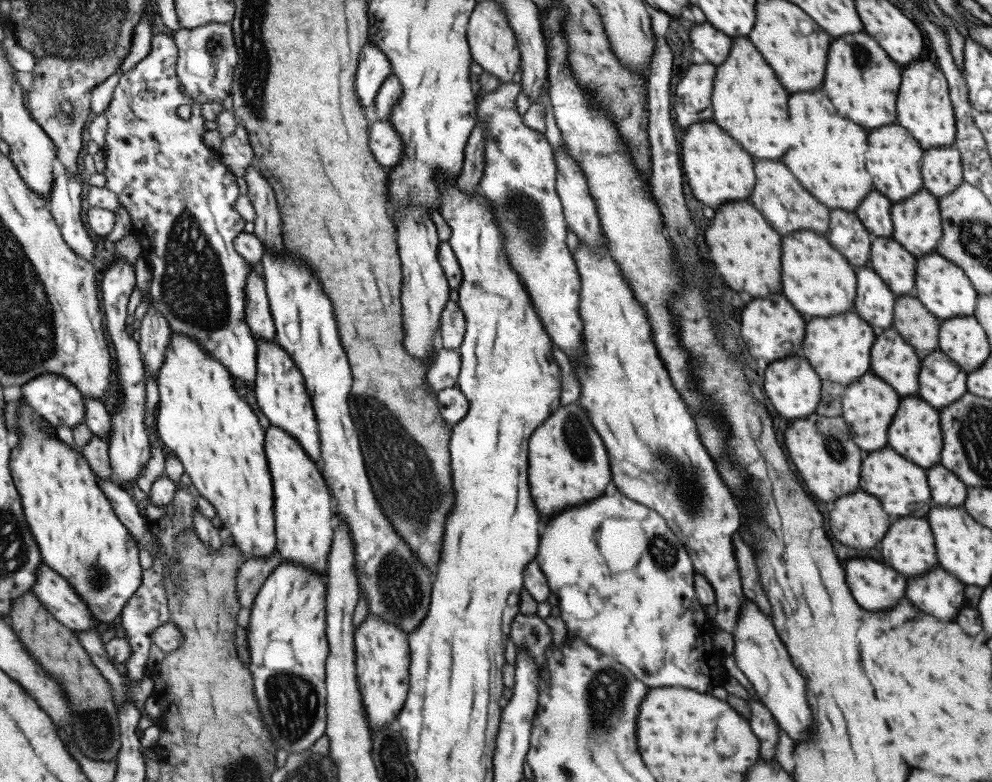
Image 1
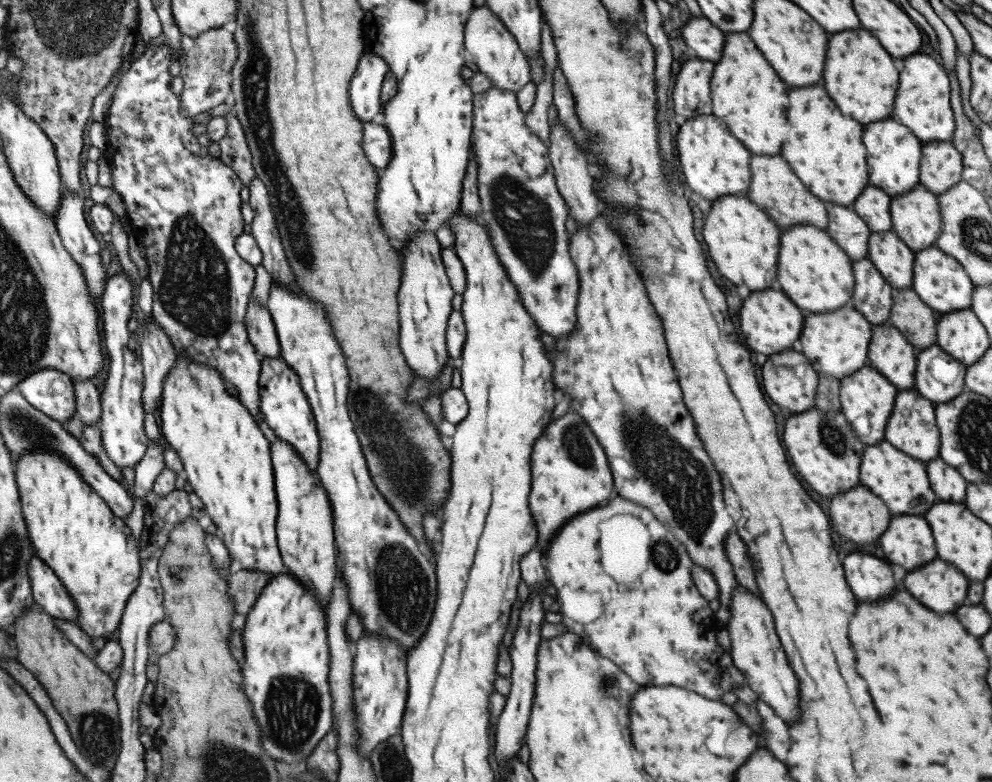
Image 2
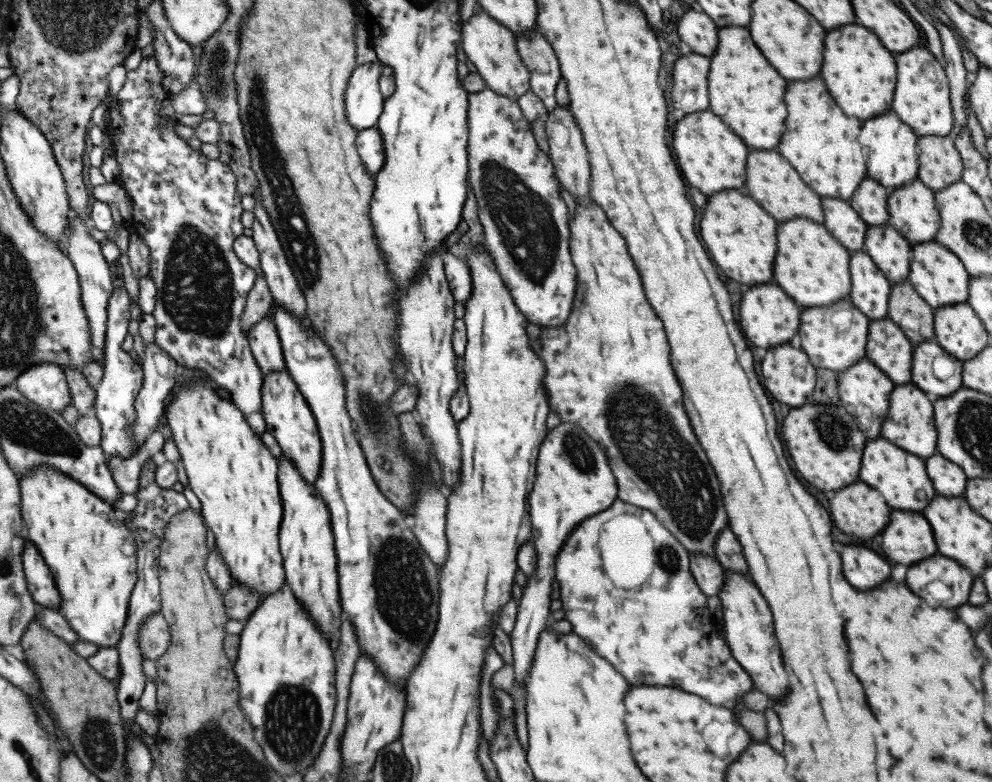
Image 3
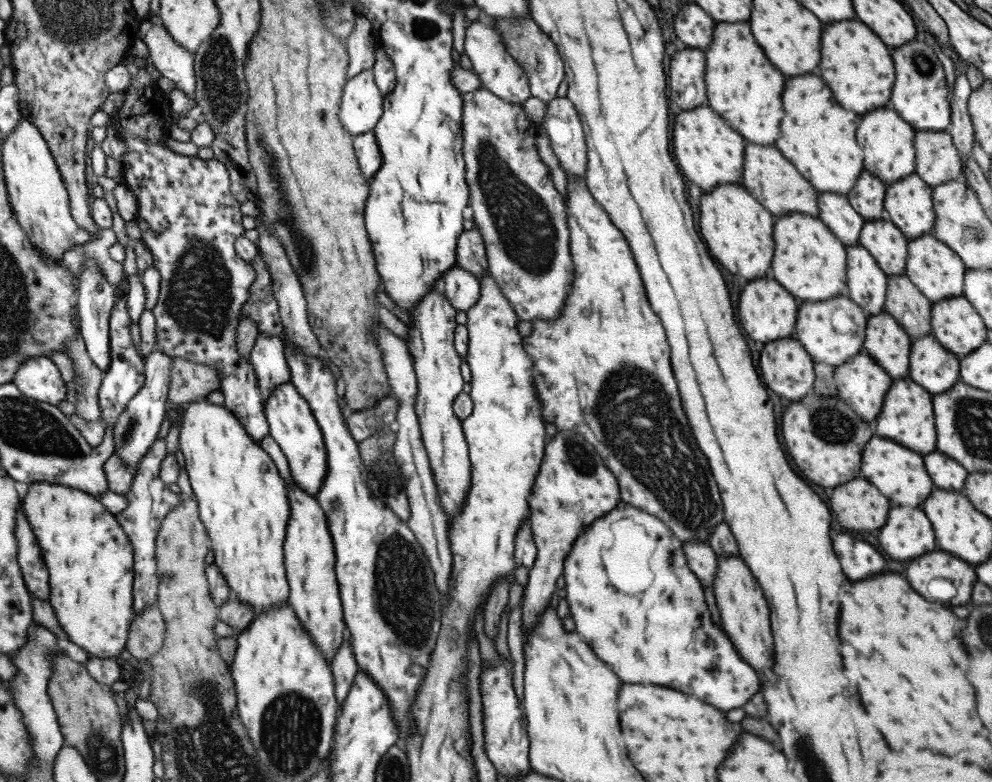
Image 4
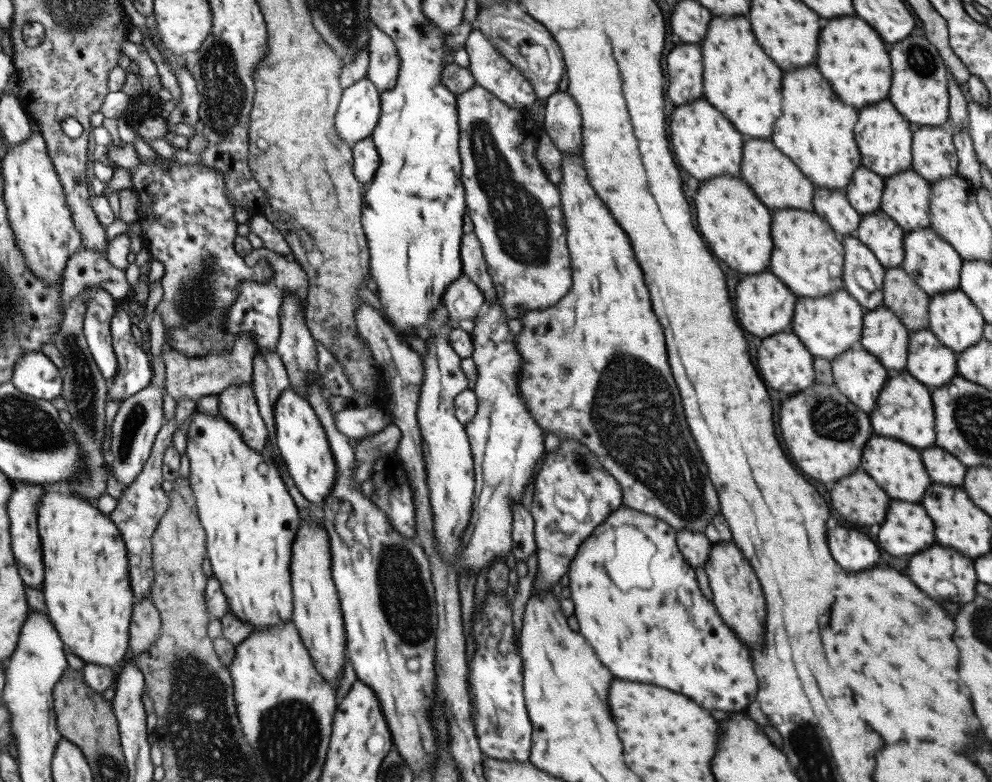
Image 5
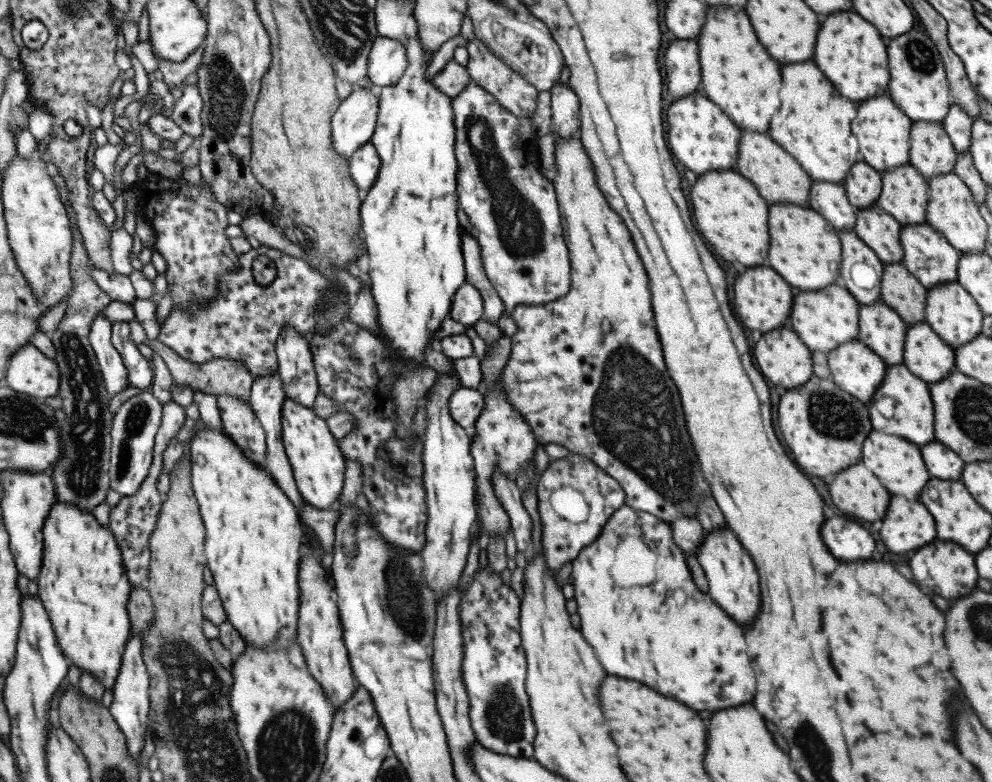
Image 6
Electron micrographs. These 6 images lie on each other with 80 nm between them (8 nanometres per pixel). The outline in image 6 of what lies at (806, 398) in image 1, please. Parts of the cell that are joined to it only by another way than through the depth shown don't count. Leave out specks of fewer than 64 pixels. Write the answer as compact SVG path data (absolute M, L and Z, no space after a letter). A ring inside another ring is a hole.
M789 325L761 333L753 346L758 371L766 380L777 384L780 391L799 387L812 375L811 353Z

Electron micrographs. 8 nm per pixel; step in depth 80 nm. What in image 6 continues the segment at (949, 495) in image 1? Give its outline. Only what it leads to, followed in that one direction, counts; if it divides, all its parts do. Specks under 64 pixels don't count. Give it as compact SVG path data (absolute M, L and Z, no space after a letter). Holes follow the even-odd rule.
M933 440L920 447L922 461L931 477L959 481L964 462L956 452Z

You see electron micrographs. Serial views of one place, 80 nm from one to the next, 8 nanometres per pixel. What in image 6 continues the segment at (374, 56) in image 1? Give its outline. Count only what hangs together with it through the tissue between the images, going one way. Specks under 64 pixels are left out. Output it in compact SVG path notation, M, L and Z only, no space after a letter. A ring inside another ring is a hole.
M360 86L357 89L352 89L351 94L339 102L337 109L331 115L330 137L333 150L339 156L350 158L357 147L368 142L373 134L378 113L378 100L373 96L370 89L363 89Z

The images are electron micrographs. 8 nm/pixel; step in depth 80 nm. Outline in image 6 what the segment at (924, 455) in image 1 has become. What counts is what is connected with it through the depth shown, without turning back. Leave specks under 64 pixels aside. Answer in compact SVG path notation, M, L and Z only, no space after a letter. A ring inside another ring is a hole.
M901 364L889 365L881 379L881 384L873 393L869 406L869 420L873 429L901 436L910 443L921 447L934 440L934 410L929 394L929 384L910 373Z

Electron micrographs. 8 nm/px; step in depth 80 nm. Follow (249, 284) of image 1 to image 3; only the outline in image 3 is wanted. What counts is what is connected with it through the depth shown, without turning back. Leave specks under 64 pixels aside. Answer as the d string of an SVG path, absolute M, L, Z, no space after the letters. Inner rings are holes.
M269 315L263 316L255 324L252 324L246 338L250 353L261 371L262 379L268 372L286 370L280 340Z

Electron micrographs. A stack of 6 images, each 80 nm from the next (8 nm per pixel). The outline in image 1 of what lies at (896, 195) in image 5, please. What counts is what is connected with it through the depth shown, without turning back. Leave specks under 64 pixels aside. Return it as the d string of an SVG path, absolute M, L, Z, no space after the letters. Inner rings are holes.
M921 188L915 194L890 205L890 219L892 222L892 236L907 252L914 257L933 253L941 238L940 210L938 198L929 191Z

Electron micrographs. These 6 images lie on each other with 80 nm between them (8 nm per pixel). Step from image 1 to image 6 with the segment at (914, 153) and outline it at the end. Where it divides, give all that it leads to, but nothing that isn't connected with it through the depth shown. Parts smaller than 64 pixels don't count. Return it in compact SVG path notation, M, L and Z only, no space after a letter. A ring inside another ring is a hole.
M886 94L856 105L856 117L850 122L850 131L858 144L859 160L880 174L908 164L911 123L912 120Z

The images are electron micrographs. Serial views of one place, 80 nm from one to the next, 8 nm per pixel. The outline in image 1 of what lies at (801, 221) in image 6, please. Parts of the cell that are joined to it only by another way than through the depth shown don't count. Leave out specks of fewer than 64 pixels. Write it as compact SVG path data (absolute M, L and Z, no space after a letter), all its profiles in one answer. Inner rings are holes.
M809 229L797 230L797 232L781 238L781 292L793 304L793 308L797 308L797 312L805 314L806 319L810 319L811 316L829 318L853 310L856 293L855 268L837 249L829 244L823 234Z

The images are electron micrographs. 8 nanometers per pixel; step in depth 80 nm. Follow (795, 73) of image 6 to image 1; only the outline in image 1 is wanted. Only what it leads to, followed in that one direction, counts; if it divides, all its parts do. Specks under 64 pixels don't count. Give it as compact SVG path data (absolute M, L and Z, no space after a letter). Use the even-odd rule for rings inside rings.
M823 90L791 94L787 102L787 114L789 120L797 126L797 134L799 134L797 138L803 142L797 146L809 152L801 154L801 162L797 162L799 158L797 148L789 148L781 156L783 164L793 172L798 183L828 209L854 211L872 186L871 178L865 172L865 160L863 160L867 152L865 130L861 134L861 128L857 124L837 116Z

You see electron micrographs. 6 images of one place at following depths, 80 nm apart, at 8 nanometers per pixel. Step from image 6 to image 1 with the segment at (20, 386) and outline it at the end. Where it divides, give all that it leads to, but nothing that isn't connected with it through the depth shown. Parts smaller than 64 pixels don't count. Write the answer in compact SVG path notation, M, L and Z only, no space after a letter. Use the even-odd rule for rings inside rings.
M65 375L38 376L21 387L21 395L55 428L68 426L72 430L86 422L84 395Z

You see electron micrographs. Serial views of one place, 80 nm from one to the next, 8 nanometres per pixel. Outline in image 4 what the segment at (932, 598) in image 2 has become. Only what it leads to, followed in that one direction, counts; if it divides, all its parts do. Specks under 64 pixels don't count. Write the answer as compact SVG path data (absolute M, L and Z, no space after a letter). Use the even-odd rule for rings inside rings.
M935 550L935 552L927 552L927 554L919 556L917 560L911 560L907 570L907 582L909 586L919 592L925 600L931 600L927 594L927 584L933 578L943 578L952 582L955 587L955 598L953 604L967 604L970 602L972 586L976 581L974 568L964 560L957 560L955 556L945 554L945 551Z

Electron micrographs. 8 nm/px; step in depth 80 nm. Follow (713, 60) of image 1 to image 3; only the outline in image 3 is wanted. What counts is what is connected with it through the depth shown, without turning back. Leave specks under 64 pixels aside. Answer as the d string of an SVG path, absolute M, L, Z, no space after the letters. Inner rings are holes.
M695 6L687 7L679 18L677 34L691 52L705 56L708 59L715 54L717 48L716 24Z

